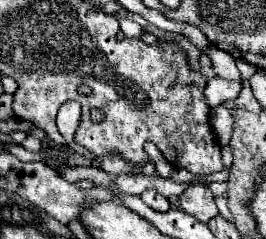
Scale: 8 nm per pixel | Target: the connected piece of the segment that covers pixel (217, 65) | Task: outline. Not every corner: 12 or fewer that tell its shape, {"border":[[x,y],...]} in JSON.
{"border":[[218,47],[202,49],[220,79],[242,81],[232,55]]}

